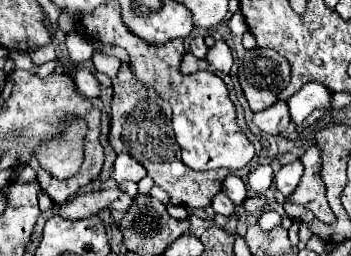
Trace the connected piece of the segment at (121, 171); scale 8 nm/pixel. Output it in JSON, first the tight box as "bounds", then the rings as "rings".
{"bounds":[112,154,146,182],"rings":[[[118,154],[116,162],[114,162],[114,172],[112,178],[116,182],[122,180],[142,180],[146,176],[146,168],[142,164],[138,164],[132,156],[128,154]]]}

